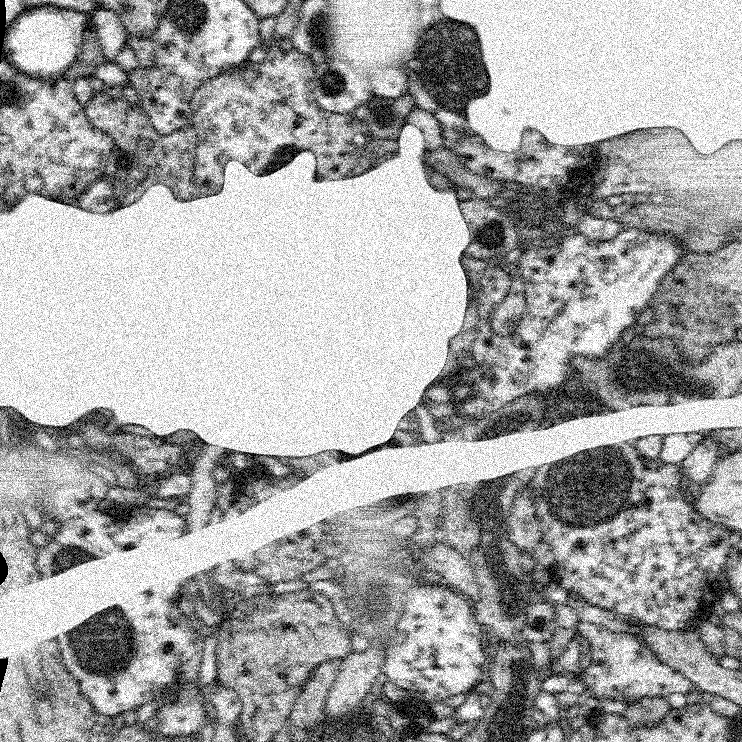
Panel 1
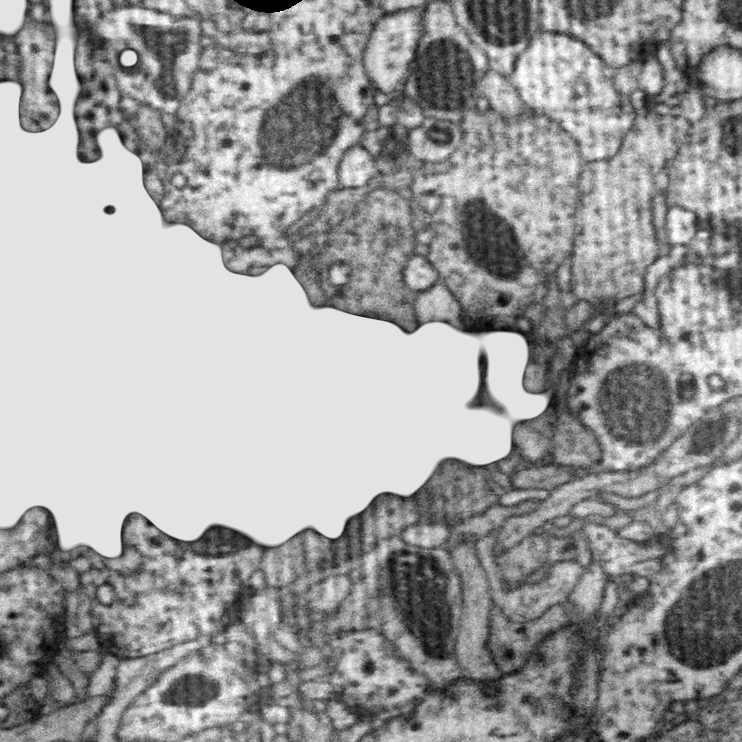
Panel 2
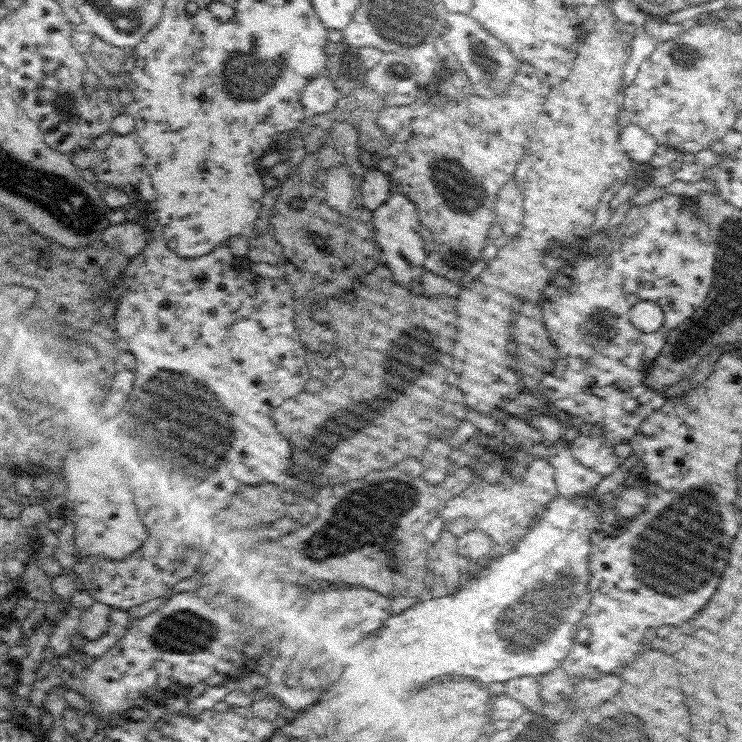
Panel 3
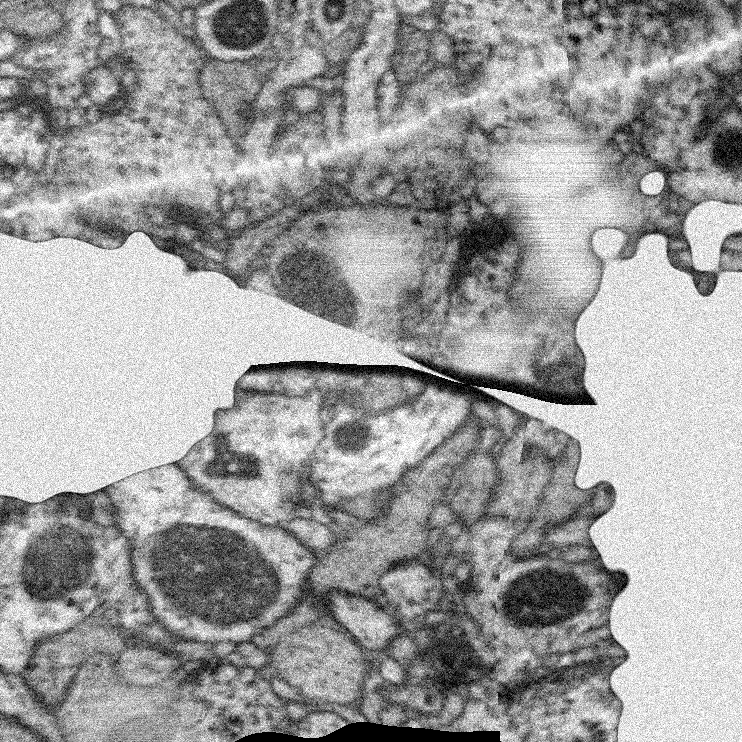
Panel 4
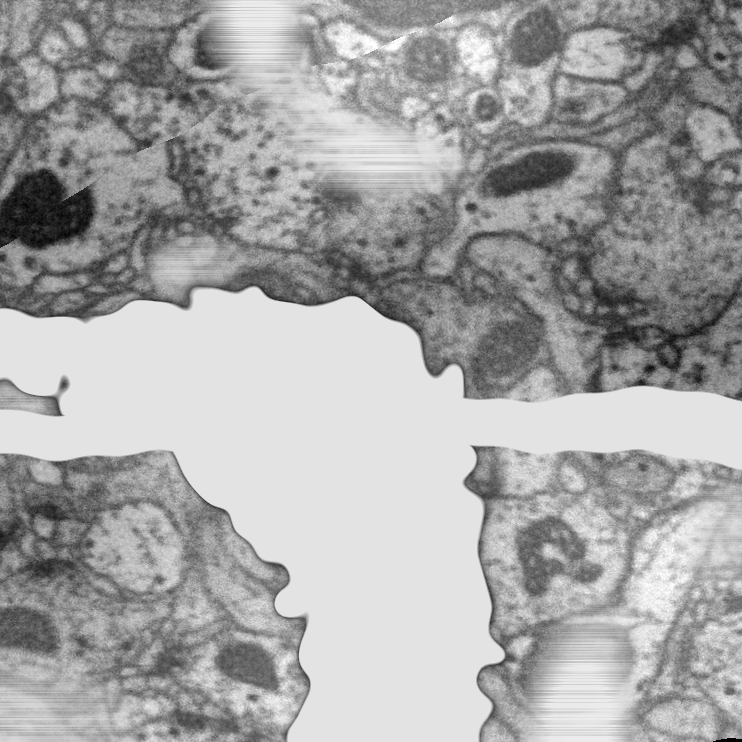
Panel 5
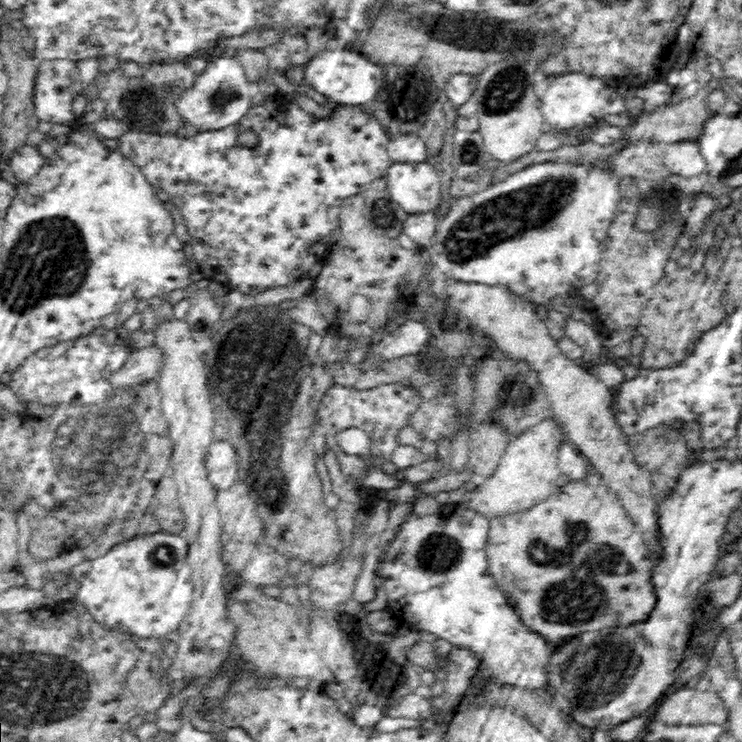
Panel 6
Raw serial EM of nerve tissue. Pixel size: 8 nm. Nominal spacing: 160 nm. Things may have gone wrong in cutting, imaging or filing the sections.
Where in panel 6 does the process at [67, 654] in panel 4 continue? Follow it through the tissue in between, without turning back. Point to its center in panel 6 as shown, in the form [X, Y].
[688, 705]

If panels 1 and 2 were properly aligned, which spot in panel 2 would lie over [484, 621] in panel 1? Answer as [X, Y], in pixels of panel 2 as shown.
[323, 635]

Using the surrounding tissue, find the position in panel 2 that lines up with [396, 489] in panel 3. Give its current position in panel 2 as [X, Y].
[431, 556]

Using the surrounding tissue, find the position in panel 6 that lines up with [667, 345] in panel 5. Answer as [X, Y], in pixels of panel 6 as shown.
[665, 385]

